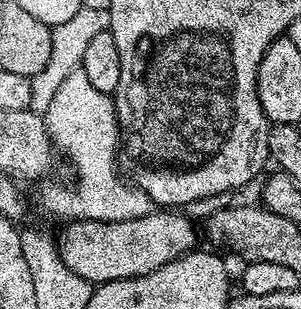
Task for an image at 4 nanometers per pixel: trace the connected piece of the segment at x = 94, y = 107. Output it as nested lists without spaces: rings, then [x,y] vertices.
[[[82,71],[70,74],[62,86],[55,91],[51,99],[50,108],[43,114],[44,125],[48,128],[48,137],[51,138],[57,153],[65,152],[72,168],[76,171],[76,188],[63,188],[60,184],[52,184],[44,192],[44,208],[53,212],[60,222],[74,220],[129,220],[142,218],[153,207],[152,200],[139,190],[127,188],[116,181],[116,156],[118,160],[118,145],[122,140],[122,129],[116,120],[116,102],[109,93],[98,90],[86,79]]]

